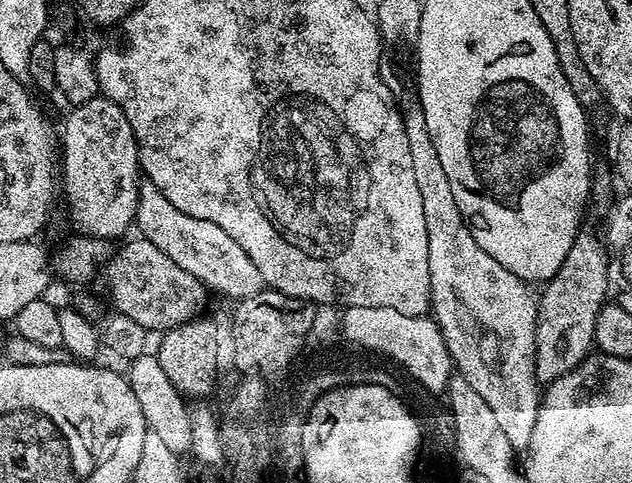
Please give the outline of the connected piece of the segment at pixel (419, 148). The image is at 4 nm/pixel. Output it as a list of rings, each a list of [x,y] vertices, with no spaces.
[[[420,105],[404,107],[403,117],[407,149],[411,152],[411,168],[415,171],[415,184],[419,184],[419,196],[423,200],[423,221],[427,224],[427,264],[431,272],[432,317],[441,329],[456,373],[465,378],[467,384],[471,384],[471,388],[479,392],[479,396],[483,396],[483,401],[487,408],[491,408],[491,413],[495,415],[499,428],[503,428],[507,440],[511,440],[512,445],[515,442],[524,442],[528,447],[539,405],[539,383],[535,372],[538,299],[519,276],[507,272],[507,268],[503,268],[499,260],[487,256],[487,252],[483,252],[483,248],[475,244],[475,236],[471,236],[469,224],[459,212],[459,204],[455,204],[455,192],[449,190],[451,180],[447,180],[447,172],[443,172],[443,163],[439,160],[439,152],[435,152],[431,132],[427,132]]]

